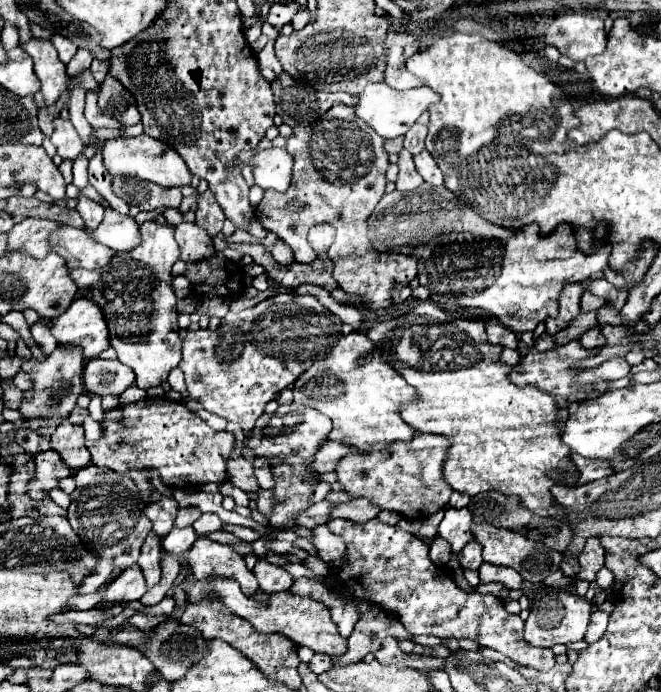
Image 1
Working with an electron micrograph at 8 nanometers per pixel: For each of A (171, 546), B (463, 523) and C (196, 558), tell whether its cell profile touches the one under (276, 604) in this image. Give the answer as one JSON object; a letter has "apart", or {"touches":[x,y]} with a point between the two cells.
{"A":"apart","B":"apart","C":{"touches":[225,577]}}

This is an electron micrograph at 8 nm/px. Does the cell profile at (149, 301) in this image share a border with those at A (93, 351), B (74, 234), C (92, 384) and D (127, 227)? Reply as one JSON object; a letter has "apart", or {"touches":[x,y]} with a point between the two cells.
{"A":{"touches":[101,313]},"B":{"touches":[94,269]},"C":{"touches":[129,367]},"D":{"touches":[135,246]}}

